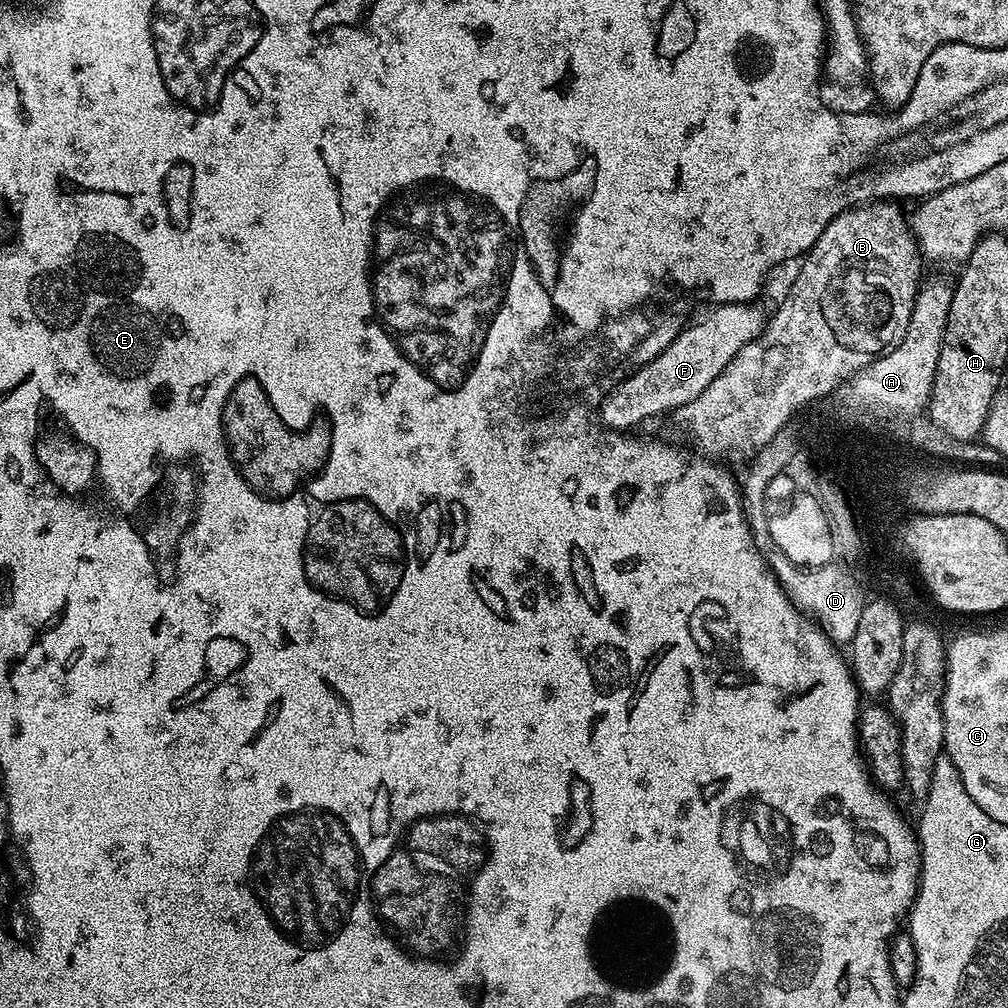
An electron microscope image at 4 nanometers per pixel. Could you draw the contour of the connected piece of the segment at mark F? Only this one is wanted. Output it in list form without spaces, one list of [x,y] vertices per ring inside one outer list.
[[[749,302],[747,304],[722,304],[711,309],[705,320],[700,320],[697,324],[692,324],[689,328],[681,327],[677,331],[676,337],[671,340],[666,347],[644,367],[636,369],[627,378],[620,381],[611,392],[604,398],[604,403],[600,406],[598,413],[601,421],[607,428],[617,430],[632,430],[635,424],[640,424],[643,420],[648,420],[651,416],[656,416],[659,412],[671,414],[676,408],[680,408],[686,402],[698,398],[714,378],[725,368],[729,362],[752,340],[755,340],[766,325],[766,312],[759,308],[759,303]]]

